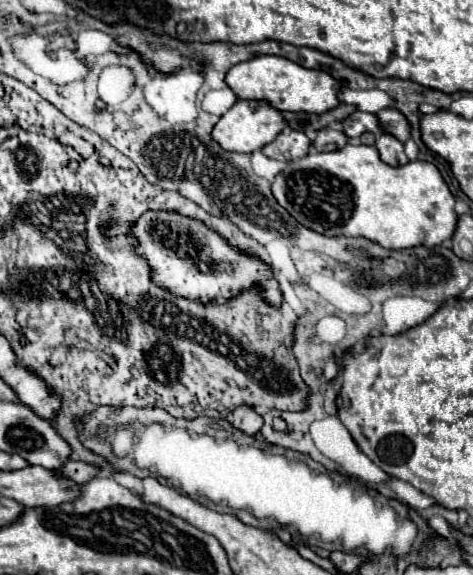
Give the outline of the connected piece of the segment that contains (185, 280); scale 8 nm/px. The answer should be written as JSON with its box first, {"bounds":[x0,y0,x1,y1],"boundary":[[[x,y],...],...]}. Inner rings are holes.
{"bounds":[128,211,282,307],"boundary":[[[146,211],[144,215],[140,215],[140,219],[136,219],[128,227],[128,233],[136,239],[136,255],[140,255],[148,263],[148,269],[152,271],[152,283],[156,283],[160,289],[166,289],[176,297],[206,305],[214,303],[218,297],[224,301],[232,301],[236,299],[236,295],[258,287],[264,303],[268,303],[270,307],[280,307],[282,303],[282,291],[278,291],[278,281],[272,273],[272,267],[264,263],[258,255],[242,253],[234,249],[230,243],[224,243],[224,239],[220,239],[216,231],[212,231],[198,219],[174,211]],[[188,241],[202,245],[202,249],[196,251],[198,261],[190,257],[180,257],[178,245]],[[206,259],[214,263],[212,271],[208,273],[206,267],[210,265],[206,263]]]}

